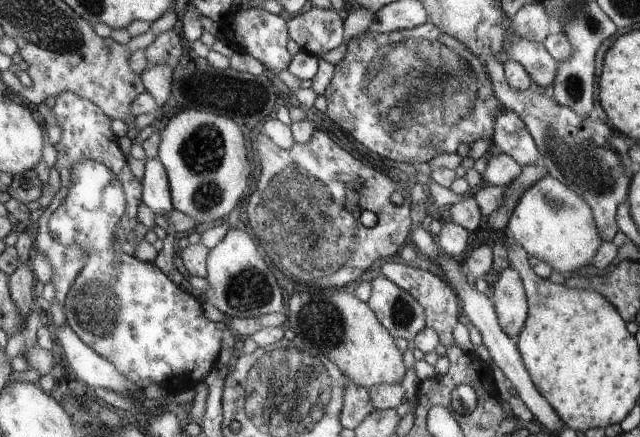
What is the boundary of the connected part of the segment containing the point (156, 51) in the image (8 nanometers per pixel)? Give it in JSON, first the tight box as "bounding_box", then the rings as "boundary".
{"bounding_box":[144,30,184,68],"boundary":[[[175,30],[164,31],[158,34],[156,40],[150,43],[150,46],[144,50],[146,52],[147,66],[154,64],[168,64],[176,68],[180,56],[184,52],[181,36]]]}

